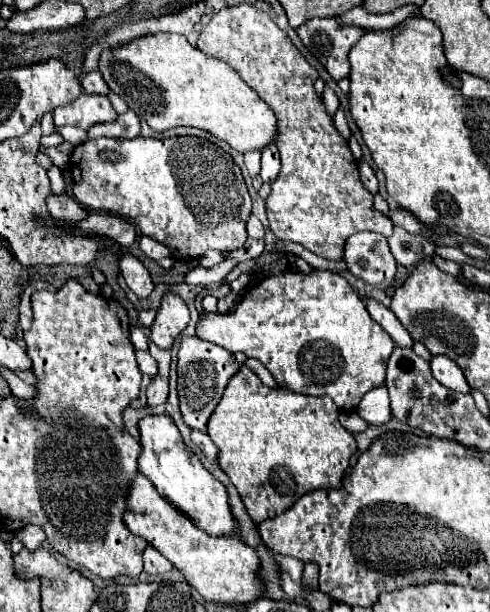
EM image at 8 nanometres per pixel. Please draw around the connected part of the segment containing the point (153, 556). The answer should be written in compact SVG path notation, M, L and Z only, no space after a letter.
M147 545L145 553L143 553L143 563L145 563L145 571L149 575L157 575L157 573L165 573L165 571L173 569L173 565L153 545Z

